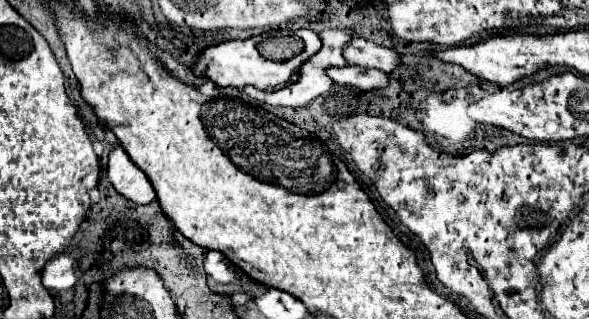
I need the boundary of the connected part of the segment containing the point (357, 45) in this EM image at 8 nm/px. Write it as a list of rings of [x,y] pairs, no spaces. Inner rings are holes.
[[[354,37],[348,43],[344,55],[350,65],[374,67],[374,69],[380,69],[386,73],[392,73],[400,65],[400,55],[396,51],[376,45],[372,41],[366,41],[362,37]]]

